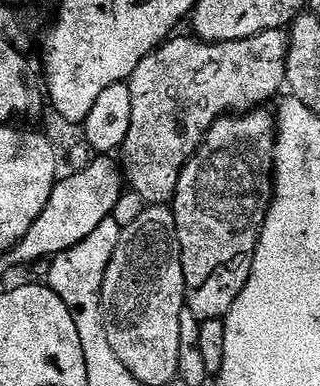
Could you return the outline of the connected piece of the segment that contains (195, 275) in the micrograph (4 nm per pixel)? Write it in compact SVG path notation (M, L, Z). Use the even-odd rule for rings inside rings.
M260 107L249 113L222 117L213 123L199 150L187 160L175 188L173 208L185 271L186 308L191 309L200 322L226 318L251 274L259 232L263 230L271 198L275 195L277 117L267 111Z

